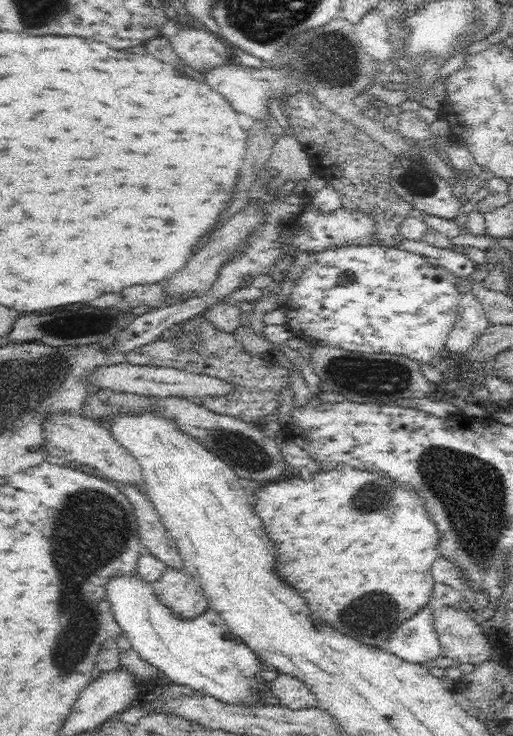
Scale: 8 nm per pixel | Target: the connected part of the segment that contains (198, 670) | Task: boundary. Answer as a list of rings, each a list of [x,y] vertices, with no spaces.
[[[136,572],[132,573],[132,576],[130,573],[112,576],[106,584],[106,597],[114,613],[114,619],[118,621],[123,635],[130,641],[133,651],[136,651],[142,660],[160,669],[162,677],[166,676],[166,683],[184,684],[224,704],[247,704],[247,706],[260,703],[258,692],[262,688],[267,686],[270,689],[270,683],[260,677],[260,672],[267,667],[236,633],[228,629],[226,622],[212,608],[208,607],[204,614],[192,620],[183,620],[157,598],[152,584],[144,581]]]

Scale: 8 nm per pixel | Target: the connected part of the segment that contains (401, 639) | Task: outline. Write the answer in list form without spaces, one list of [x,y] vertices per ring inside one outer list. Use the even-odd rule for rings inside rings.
[[[426,606],[402,622],[389,639],[390,652],[406,662],[420,663],[441,657],[441,645],[436,627],[435,611]]]

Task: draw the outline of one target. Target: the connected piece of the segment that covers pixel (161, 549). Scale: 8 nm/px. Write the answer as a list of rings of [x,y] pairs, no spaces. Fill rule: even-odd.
[[[125,485],[121,490],[132,503],[139,529],[139,540],[144,549],[150,551],[167,567],[184,570],[177,544],[169,536],[167,528],[156,514],[149,496],[136,485]]]

